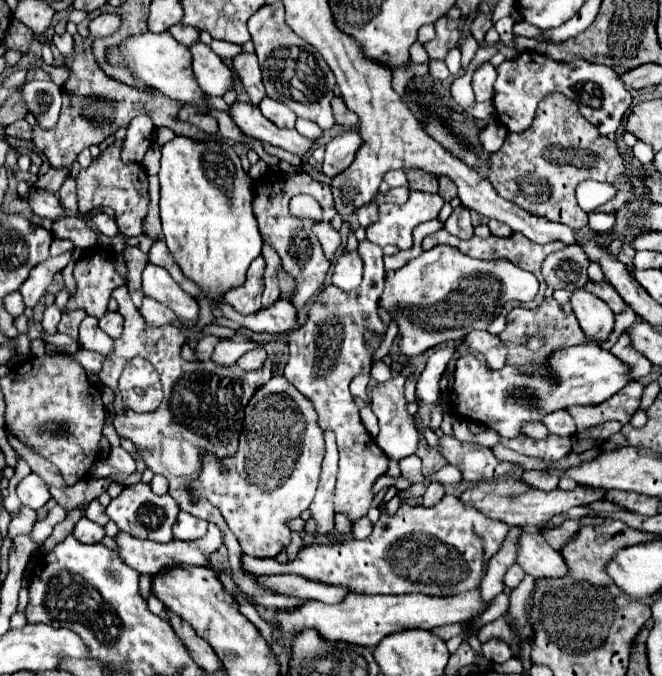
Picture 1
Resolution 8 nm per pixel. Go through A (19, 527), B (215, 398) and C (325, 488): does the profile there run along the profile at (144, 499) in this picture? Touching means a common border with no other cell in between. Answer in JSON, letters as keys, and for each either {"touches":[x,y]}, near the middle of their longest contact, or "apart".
{"A":"apart","B":{"touches":[175,500]},"C":"apart"}

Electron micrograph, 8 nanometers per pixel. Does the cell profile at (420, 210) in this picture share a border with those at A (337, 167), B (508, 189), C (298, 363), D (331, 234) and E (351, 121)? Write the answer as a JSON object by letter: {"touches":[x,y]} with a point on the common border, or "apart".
{"A":"apart","B":"apart","C":{"touches":[373,243]},"D":"apart","E":"apart"}

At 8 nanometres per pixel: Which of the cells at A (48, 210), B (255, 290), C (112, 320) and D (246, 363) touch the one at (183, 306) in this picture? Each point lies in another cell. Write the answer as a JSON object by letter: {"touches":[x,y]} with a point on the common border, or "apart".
{"A":"apart","B":"apart","C":"apart","D":"apart"}

